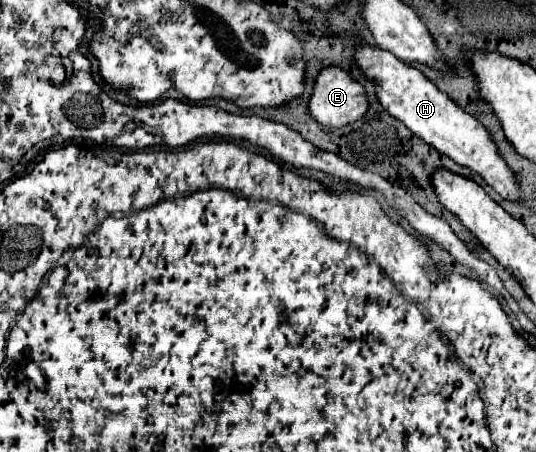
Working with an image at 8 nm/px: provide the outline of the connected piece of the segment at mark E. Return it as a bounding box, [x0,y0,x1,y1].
[307,66,367,128]

